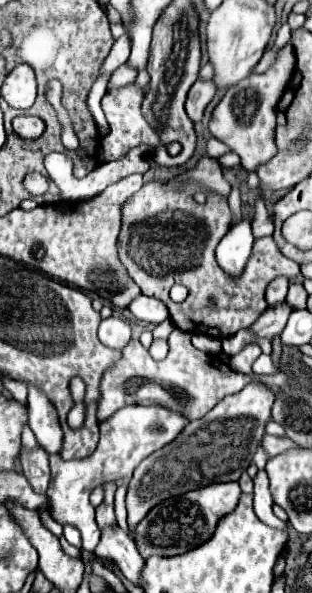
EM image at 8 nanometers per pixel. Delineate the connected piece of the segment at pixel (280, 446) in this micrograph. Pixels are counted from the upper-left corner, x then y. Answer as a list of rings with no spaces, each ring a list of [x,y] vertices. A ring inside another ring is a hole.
[[[264,435],[262,445],[264,445],[264,449],[268,451],[270,457],[276,457],[276,455],[280,455],[280,453],[296,447],[296,443],[290,441],[288,437],[274,437],[274,435]]]

